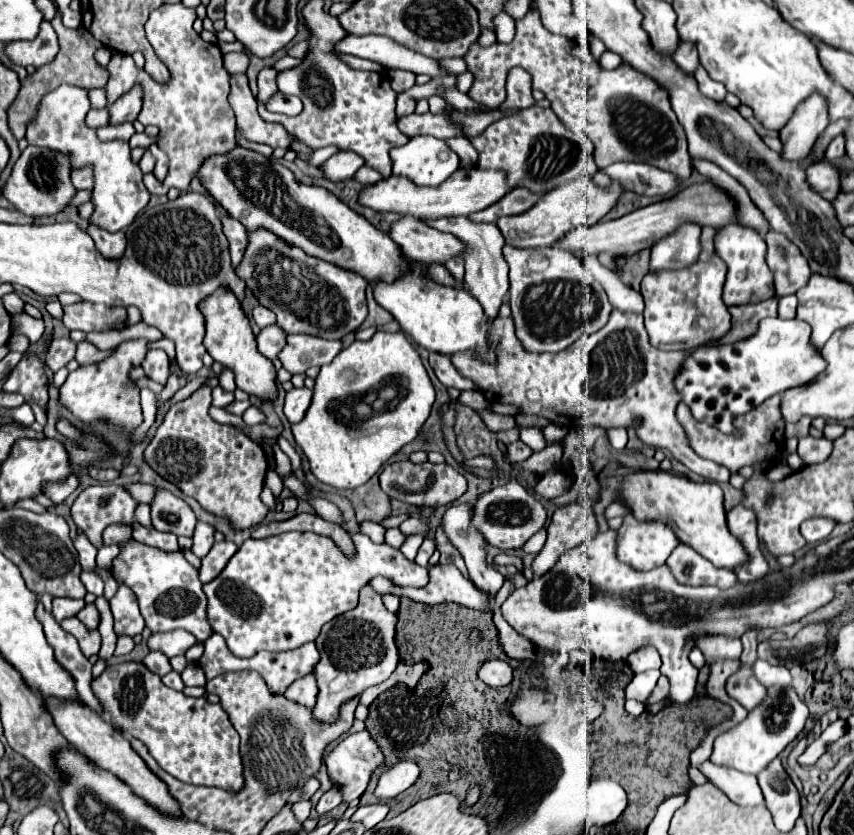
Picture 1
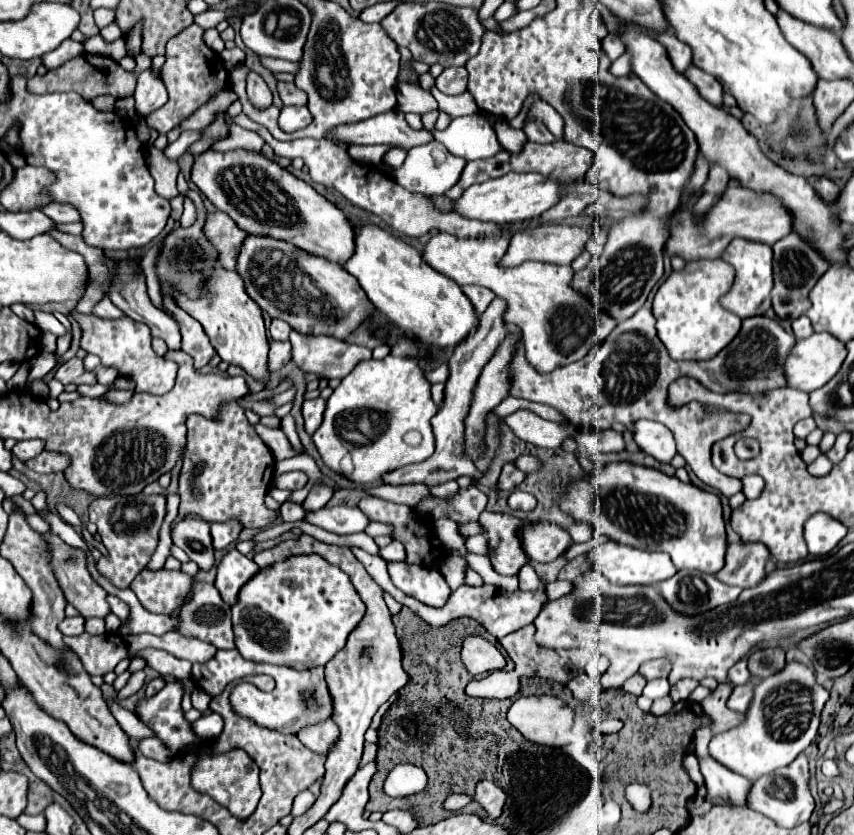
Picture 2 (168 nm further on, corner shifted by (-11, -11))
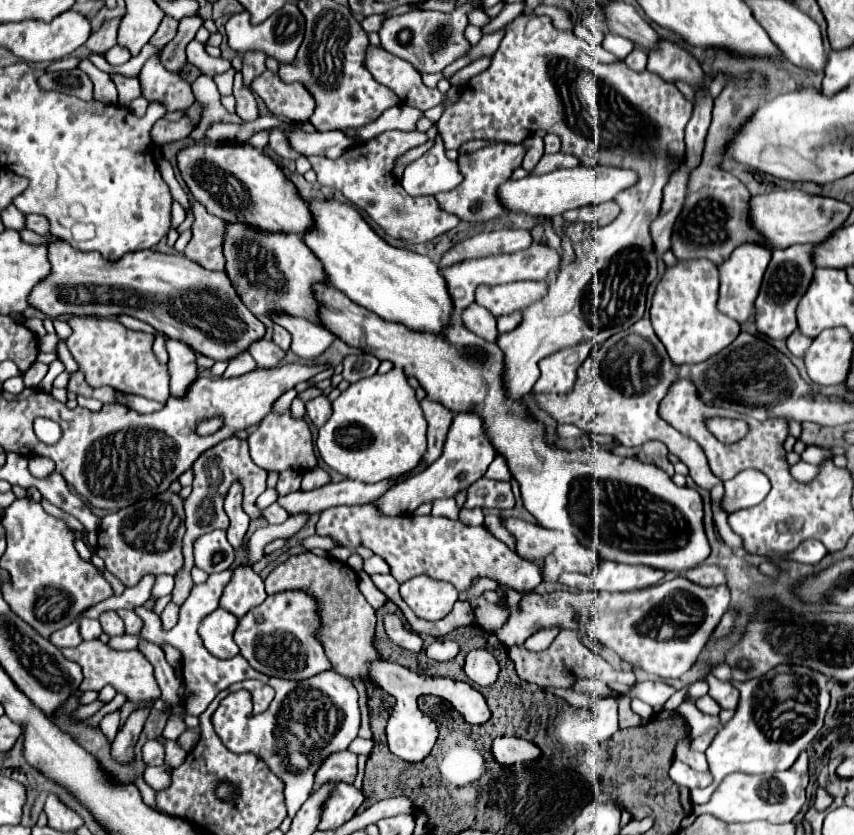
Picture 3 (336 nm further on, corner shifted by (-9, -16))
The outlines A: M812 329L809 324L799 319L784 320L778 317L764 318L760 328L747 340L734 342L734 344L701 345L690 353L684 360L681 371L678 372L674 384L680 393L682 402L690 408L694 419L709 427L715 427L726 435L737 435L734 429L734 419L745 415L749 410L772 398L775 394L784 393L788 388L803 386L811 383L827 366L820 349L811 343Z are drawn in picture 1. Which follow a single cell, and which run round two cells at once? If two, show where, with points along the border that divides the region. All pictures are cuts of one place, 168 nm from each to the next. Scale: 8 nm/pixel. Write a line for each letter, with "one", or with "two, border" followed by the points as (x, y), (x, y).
A: one

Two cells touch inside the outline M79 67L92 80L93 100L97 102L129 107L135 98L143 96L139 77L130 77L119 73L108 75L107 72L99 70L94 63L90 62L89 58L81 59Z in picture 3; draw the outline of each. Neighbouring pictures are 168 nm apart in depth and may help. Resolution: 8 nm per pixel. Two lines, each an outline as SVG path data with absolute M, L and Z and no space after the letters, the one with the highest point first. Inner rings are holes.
M83 58L79 62L81 70L86 72L92 80L94 95L93 100L103 102L103 104L117 104L119 100L116 85L110 79L107 72L99 70L94 63L90 62L89 58Z
M110 73L110 79L116 85L121 106L130 106L130 103L139 96L143 96L143 90L139 77L125 76L119 73Z

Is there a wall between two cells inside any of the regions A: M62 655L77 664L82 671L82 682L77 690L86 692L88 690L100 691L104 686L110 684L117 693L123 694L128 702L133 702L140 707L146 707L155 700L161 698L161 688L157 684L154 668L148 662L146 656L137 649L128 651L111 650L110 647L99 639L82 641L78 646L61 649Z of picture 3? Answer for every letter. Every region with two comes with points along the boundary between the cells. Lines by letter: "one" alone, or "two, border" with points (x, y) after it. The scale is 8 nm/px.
A: one

